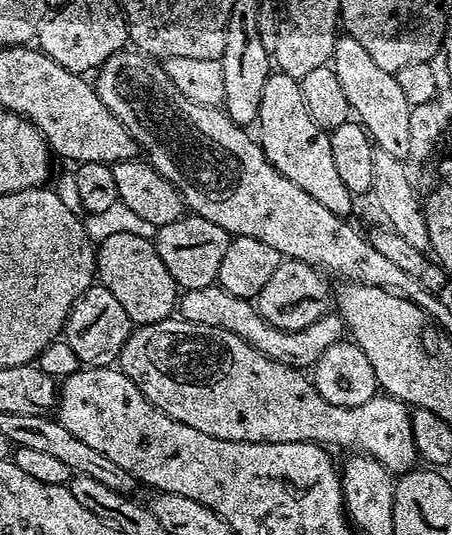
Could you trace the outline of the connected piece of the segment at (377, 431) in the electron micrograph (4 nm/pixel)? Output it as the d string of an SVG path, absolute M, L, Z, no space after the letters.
M170 318L134 327L121 351L119 367L155 407L163 410L163 414L175 418L175 422L183 422L183 426L211 434L211 438L252 444L307 442L334 449L353 448L349 450L375 458L394 474L414 471L419 460L416 438L412 434L410 405L393 396L378 394L359 406L335 406L319 394L302 369L267 358L243 342L239 334L231 334L231 330L219 326L199 326L195 322Z

